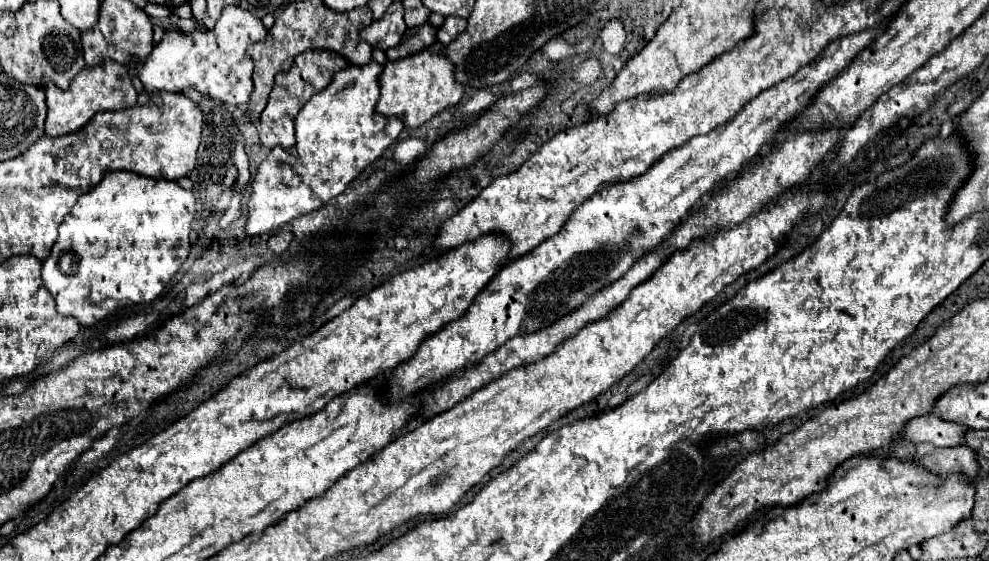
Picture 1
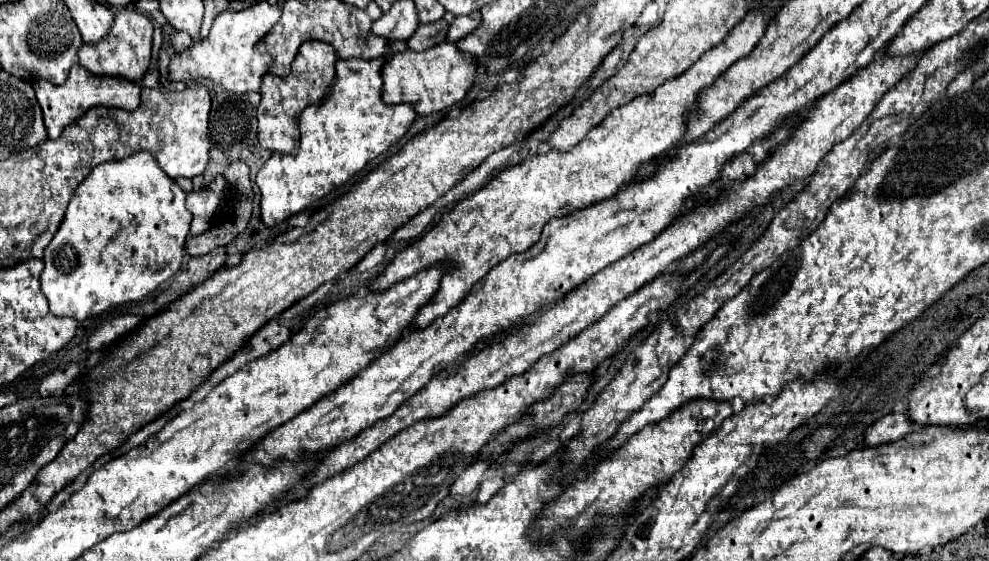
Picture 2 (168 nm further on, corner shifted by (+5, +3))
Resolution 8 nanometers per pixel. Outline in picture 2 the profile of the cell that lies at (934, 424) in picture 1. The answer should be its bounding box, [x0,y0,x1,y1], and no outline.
[865,413,913,447]

